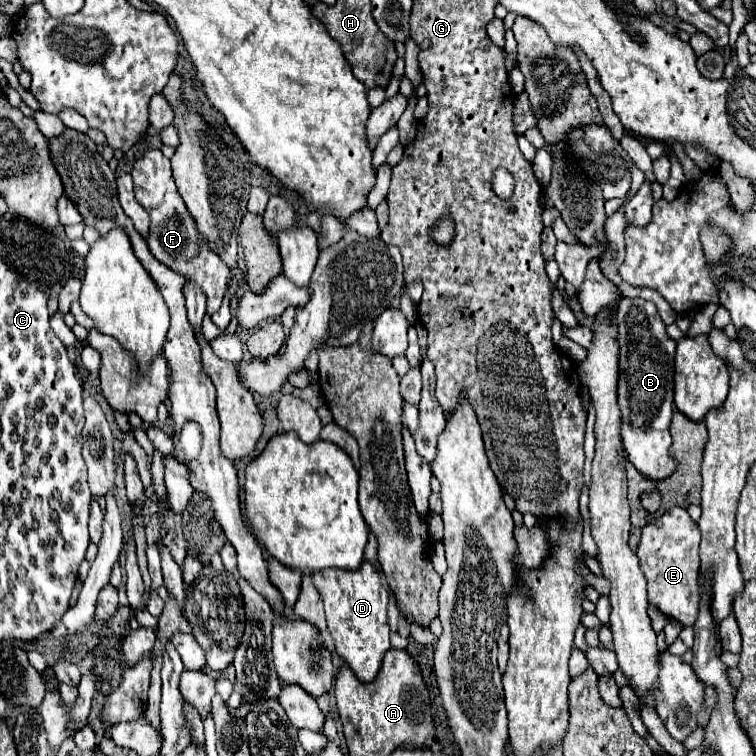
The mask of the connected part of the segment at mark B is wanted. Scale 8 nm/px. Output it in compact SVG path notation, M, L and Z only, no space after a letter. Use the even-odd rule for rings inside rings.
M621 299L619 301L619 407L623 415L621 423L621 435L623 445L627 449L629 461L635 465L635 469L653 481L667 479L677 469L677 459L671 457L671 435L669 435L669 423L673 415L673 357L677 343L667 335L665 323L661 321L657 307L651 301L645 299Z

